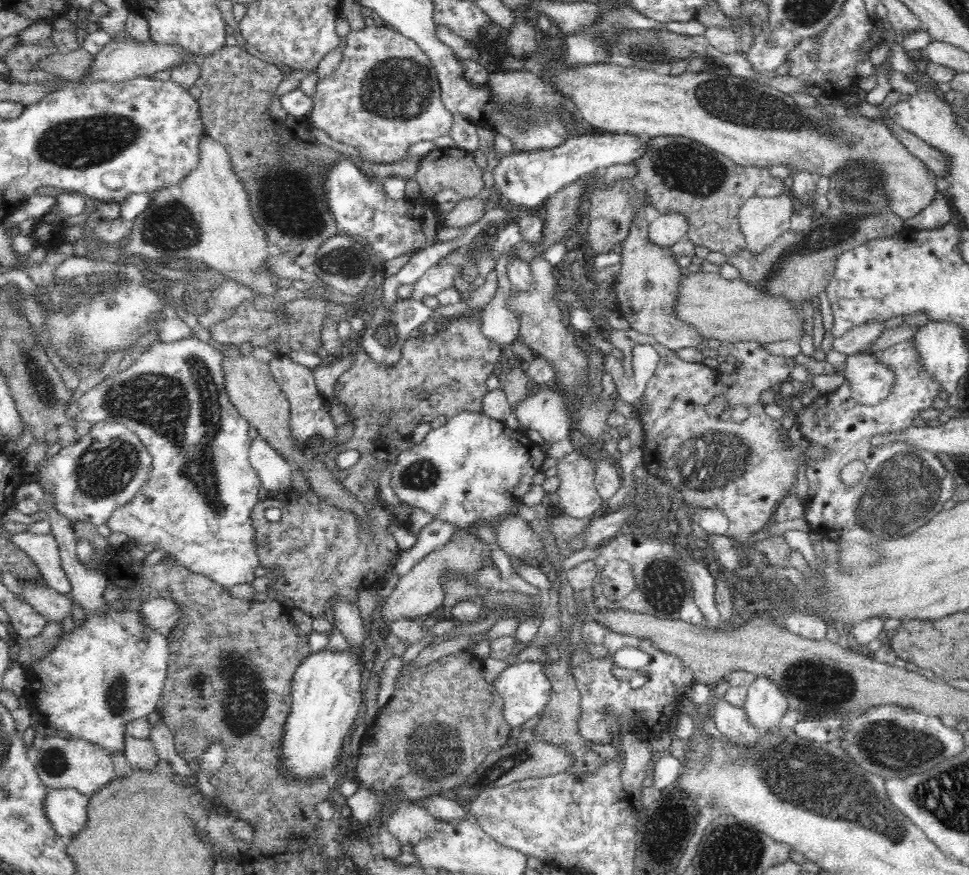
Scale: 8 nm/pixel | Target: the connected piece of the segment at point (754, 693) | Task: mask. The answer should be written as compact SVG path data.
M759 676L750 686L742 709L750 725L766 732L777 728L788 712L788 701L782 696L778 684Z

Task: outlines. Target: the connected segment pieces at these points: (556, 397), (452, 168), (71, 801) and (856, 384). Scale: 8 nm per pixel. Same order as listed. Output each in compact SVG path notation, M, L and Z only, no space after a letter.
M552 386L528 396L514 412L520 429L537 430L546 444L560 442L572 433L571 408L565 396Z
M435 147L425 154L417 167L414 180L418 183L422 190L422 198L431 198L444 189L451 189L460 194L464 198L472 198L480 194L480 190L484 185L482 181L482 169L474 161L471 152L462 151L458 147Z
M74 788L48 789L46 817L61 838L72 841L88 822L89 796Z
M873 355L849 356L845 376L851 385L852 397L864 405L876 405L885 400L895 382L894 372L879 364Z

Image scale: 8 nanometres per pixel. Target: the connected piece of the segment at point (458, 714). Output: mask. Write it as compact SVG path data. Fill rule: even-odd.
M462 650L442 656L426 666L406 671L397 680L392 698L388 701L386 706L379 709L376 720L368 730L366 730L360 743L359 757L355 768L355 779L360 784L360 787L378 791L397 788L404 799L414 801L419 798L422 799L424 796L432 794L432 792L451 795L454 789L459 784L462 784L462 782L472 774L474 768L477 768L478 765L482 764L491 752L498 751L506 745L509 740L511 726L508 724L505 716L502 716L502 700L500 700L500 696L498 696L497 688L486 682L482 675L482 670L483 660L479 659L476 655L468 654ZM490 728L492 728L492 730L496 728L496 734L494 734L494 736L486 736L486 734L490 734Z

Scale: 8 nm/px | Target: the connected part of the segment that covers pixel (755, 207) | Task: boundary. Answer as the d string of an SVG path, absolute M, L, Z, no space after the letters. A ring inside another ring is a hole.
M786 192L780 196L753 196L746 200L740 207L738 216L739 229L746 241L745 248L753 253L761 253L772 241L784 234L790 227L790 219L797 203L798 200Z

